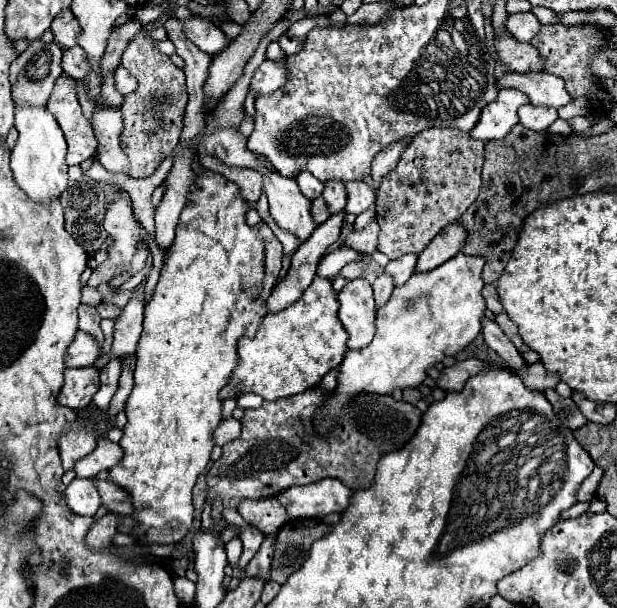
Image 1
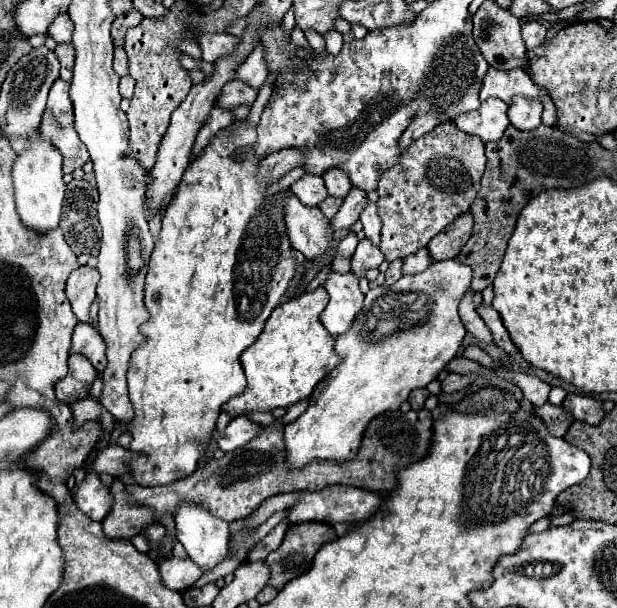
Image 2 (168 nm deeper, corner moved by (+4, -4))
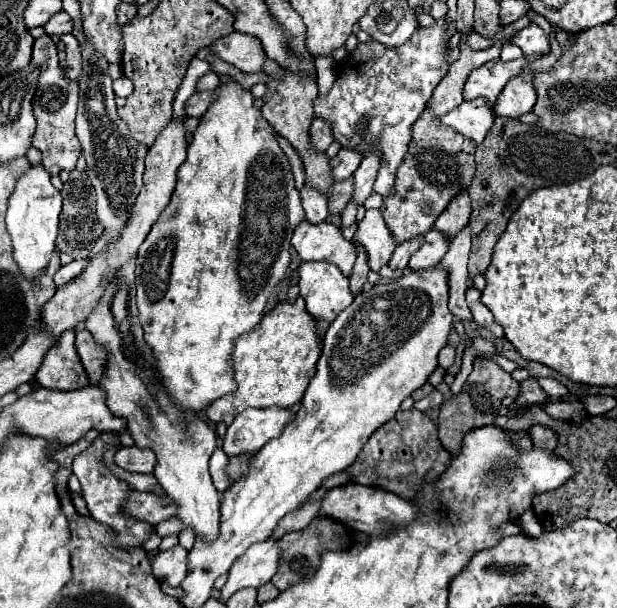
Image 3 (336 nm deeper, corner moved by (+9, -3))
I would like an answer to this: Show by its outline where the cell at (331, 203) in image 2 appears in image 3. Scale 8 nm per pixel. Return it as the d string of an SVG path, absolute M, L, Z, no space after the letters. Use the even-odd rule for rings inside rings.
M348 178L348 180L342 180L342 182L336 182L332 186L332 196L330 196L330 212L332 214L340 214L344 210L344 206L352 200L352 194L354 194L354 178Z

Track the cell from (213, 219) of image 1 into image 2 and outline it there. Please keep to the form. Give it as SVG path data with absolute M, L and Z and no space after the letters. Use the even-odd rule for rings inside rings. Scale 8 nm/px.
M239 127L229 135L225 135L221 131L215 137L211 137L211 143L187 167L187 171L185 171L185 175L179 183L179 189L175 193L175 199L171 201L171 205L167 207L167 211L163 215L163 227L161 227L157 245L151 253L149 273L147 273L147 281L145 281L145 307L149 311L149 319L141 325L141 333L145 335L147 341L141 343L139 349L133 353L133 371L127 375L129 399L131 399L131 405L133 405L133 411L135 411L135 417L129 421L129 433L131 433L133 441L127 449L135 453L135 457L129 461L129 475L133 477L135 483L145 485L145 487L171 485L171 483L175 483L183 477L189 477L197 469L197 463L205 455L207 445L211 441L211 435L215 431L215 423L217 423L221 405L227 403L233 395L237 395L245 389L245 373L243 373L243 367L239 363L239 355L259 337L267 317L277 307L281 295L285 293L289 281L295 275L295 259L293 259L293 253L291 253L289 239L285 235L285 223L281 223L281 211L277 211L277 205L273 203L277 199L277 193L267 197L267 187L275 181L269 181L267 185L259 183L259 177L257 177L259 157L255 157L251 151L237 155L239 147L253 145L255 139L257 139L255 127Z

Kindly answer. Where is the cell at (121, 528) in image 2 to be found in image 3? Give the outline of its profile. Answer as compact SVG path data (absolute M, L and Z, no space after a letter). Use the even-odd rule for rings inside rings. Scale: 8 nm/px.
M136 490L130 492L124 508L126 508L126 514L138 520L150 522L152 526L168 518L174 518L178 510L178 506L168 496L156 496L152 492L136 492Z

